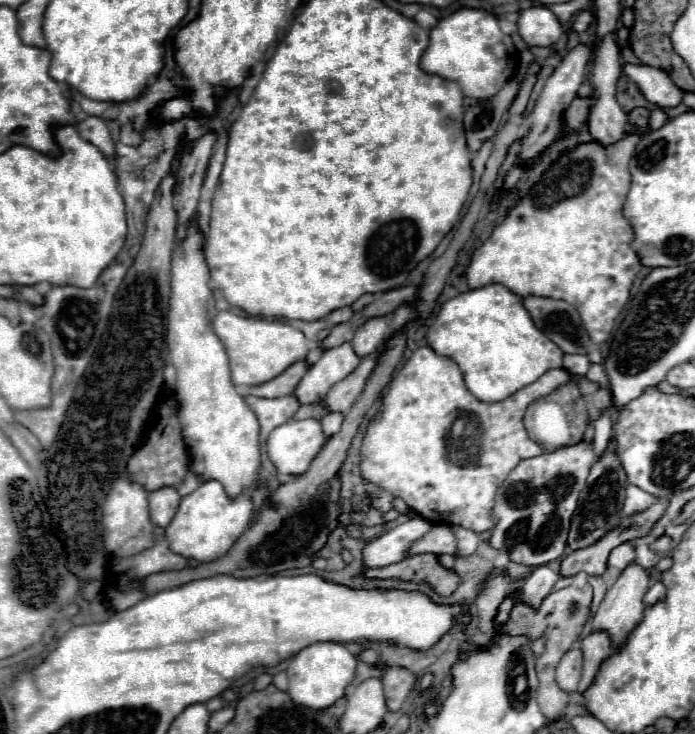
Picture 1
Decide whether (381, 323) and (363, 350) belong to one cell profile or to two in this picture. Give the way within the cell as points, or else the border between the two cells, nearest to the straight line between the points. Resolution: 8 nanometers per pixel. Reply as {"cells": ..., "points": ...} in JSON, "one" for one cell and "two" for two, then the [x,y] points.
{"cells":"one","points":[[364,349]]}

